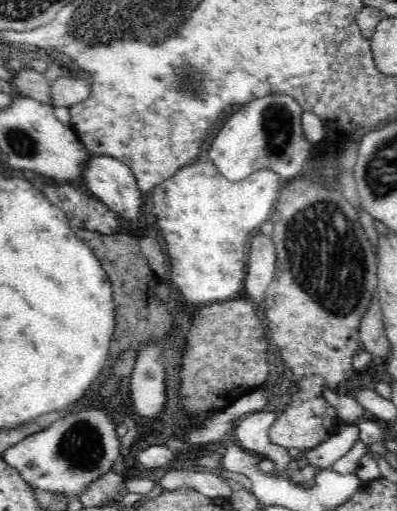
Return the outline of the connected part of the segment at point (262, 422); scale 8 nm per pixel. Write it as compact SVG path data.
M252 412L252 414L248 414L238 421L232 437L243 449L254 450L254 452L258 452L258 454L263 455L266 459L272 460L276 466L274 468L275 474L285 474L286 470L294 465L294 459L290 457L288 449L270 442L269 430L276 418L277 416L274 412Z

